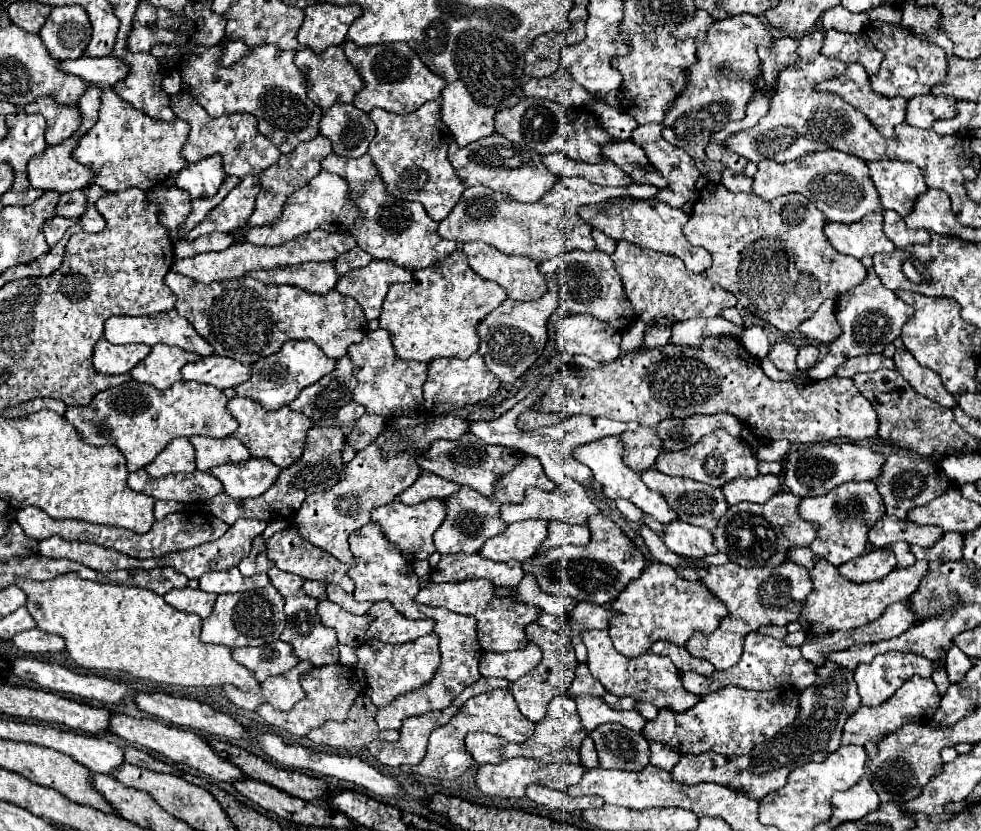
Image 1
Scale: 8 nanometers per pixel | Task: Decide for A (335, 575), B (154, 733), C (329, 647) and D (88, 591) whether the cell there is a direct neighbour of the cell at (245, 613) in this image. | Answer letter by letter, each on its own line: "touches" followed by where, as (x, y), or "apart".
A: apart
B: apart
C: touches (283, 608)
D: touches (210, 642)

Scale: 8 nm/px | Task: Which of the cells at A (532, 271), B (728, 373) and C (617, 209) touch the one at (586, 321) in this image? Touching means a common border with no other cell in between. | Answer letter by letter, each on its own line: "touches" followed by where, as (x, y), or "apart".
A: apart
B: touches (612, 360)
C: apart

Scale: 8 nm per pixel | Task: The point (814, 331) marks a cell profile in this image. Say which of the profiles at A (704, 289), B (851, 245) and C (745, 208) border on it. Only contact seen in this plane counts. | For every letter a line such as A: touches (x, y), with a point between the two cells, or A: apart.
A: apart
B: apart
C: touches (815, 311)

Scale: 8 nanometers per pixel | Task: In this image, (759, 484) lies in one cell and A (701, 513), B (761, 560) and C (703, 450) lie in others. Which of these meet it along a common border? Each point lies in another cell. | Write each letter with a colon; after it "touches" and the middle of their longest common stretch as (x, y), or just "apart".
A: touches (724, 497)
B: touches (755, 502)
C: touches (739, 476)

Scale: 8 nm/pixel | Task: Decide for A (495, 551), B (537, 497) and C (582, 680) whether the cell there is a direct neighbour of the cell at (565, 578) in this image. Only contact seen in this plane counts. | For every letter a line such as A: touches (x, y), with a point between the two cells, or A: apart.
A: touches (529, 557)
B: touches (593, 515)
C: apart

